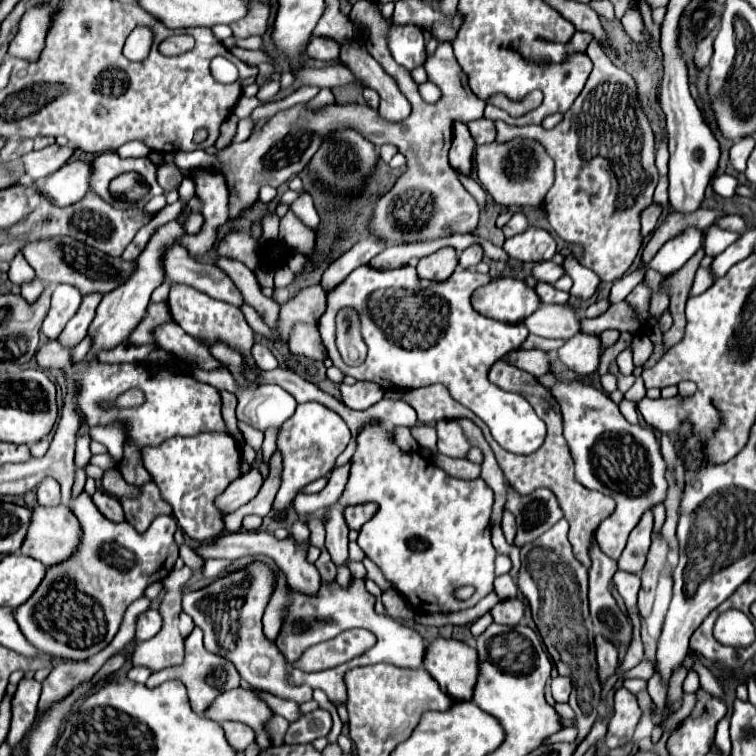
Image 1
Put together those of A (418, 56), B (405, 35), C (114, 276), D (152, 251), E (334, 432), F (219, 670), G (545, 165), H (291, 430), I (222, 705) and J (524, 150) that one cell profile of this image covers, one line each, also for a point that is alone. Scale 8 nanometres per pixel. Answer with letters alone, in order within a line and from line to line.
A B
C
D
E H
F
G J
I

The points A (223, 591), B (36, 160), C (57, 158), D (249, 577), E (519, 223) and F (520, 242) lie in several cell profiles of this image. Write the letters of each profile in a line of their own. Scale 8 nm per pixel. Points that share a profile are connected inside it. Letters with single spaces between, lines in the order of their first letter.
A D
B C
E
F

